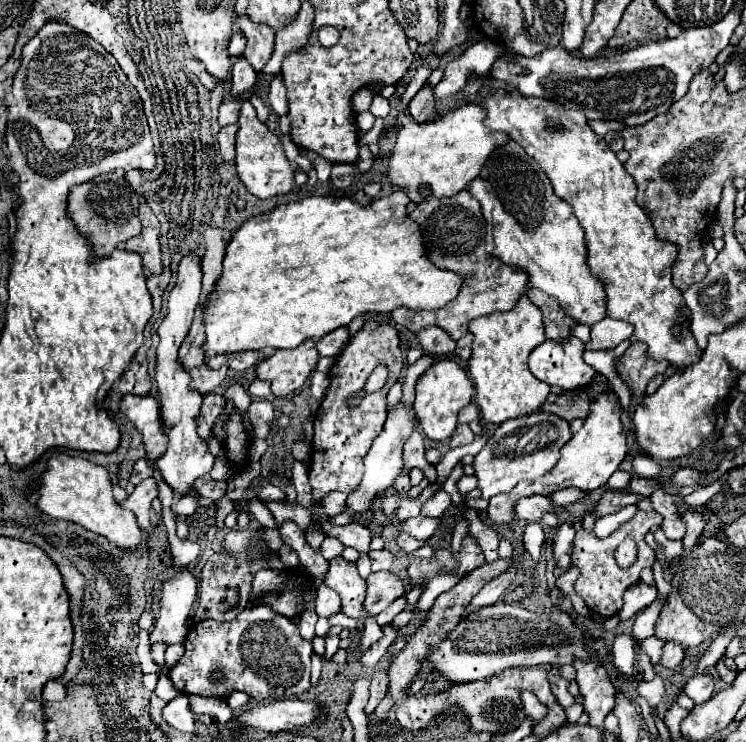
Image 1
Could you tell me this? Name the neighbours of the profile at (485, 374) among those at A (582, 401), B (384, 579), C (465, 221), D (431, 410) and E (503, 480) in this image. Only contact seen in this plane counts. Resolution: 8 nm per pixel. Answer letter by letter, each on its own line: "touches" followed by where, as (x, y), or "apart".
A: touches (544, 402)
B: apart
C: touches (493, 313)
D: touches (472, 382)
E: touches (515, 417)

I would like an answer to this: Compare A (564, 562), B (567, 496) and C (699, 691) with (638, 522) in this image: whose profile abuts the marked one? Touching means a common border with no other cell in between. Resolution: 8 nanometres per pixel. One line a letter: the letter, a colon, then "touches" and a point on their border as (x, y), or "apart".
A: touches (573, 550)
B: apart
C: apart

